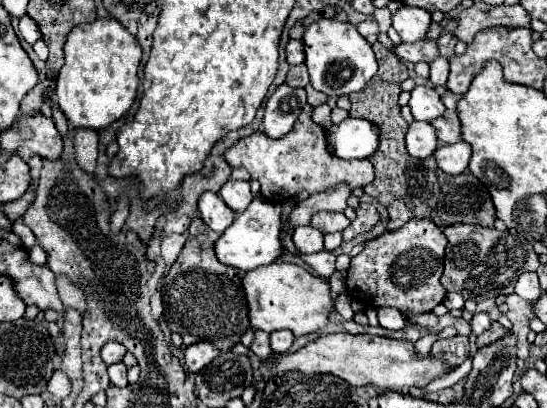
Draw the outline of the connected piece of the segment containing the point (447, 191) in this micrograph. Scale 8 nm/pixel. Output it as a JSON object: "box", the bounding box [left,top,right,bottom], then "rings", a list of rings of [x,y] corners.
{"box":[351,41,495,231],"rings":[[[379,41],[373,43],[377,55],[379,71],[377,75],[357,93],[351,93],[351,117],[361,117],[379,127],[379,149],[369,161],[375,167],[375,181],[365,187],[365,193],[377,199],[389,213],[389,231],[403,227],[409,219],[433,219],[441,229],[453,223],[477,223],[483,227],[493,227],[495,207],[487,187],[471,173],[447,175],[437,167],[435,155],[427,159],[415,159],[405,149],[407,121],[401,117],[399,93],[401,83],[409,77],[405,63]]]}

